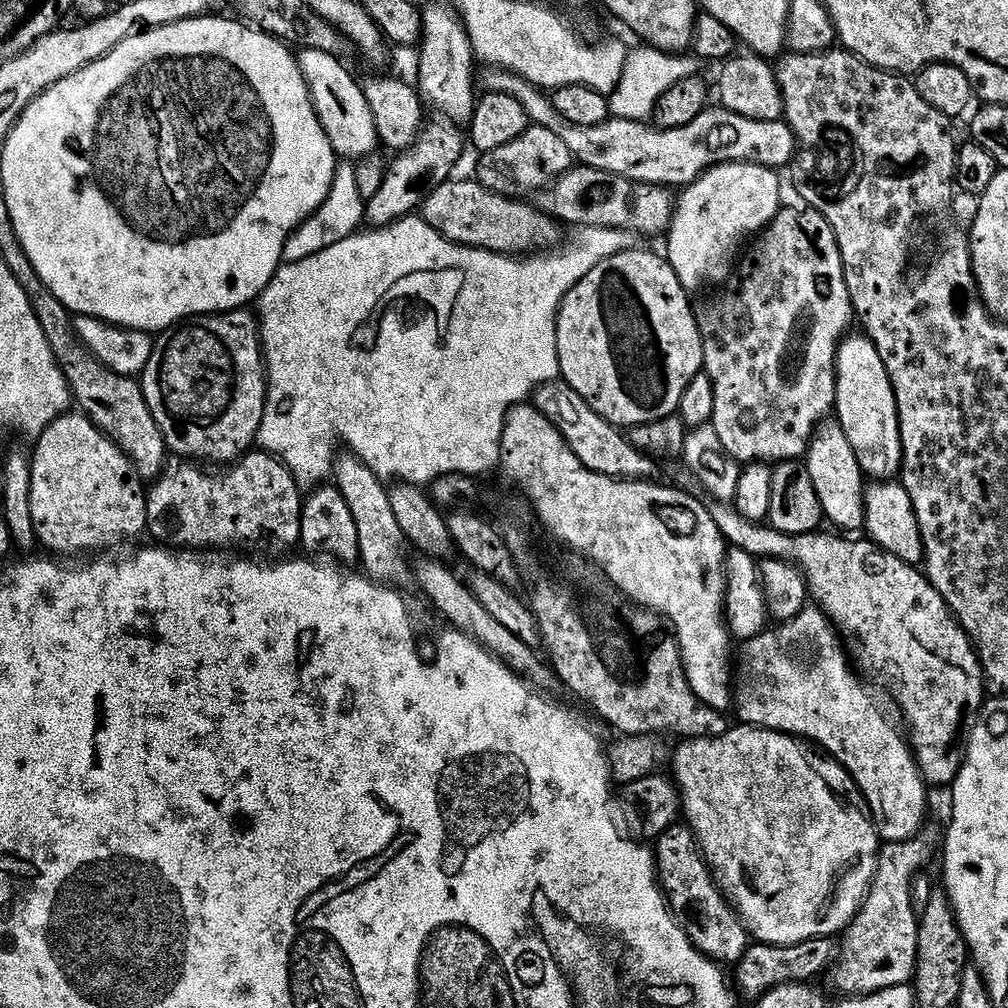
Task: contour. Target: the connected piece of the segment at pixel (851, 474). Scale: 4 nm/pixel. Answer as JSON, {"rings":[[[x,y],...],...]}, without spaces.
{"rings":[[[828,422],[819,429],[818,435],[808,445],[806,467],[810,482],[814,482],[814,490],[818,490],[818,502],[822,502],[827,523],[837,524],[841,528],[837,529],[844,534],[859,533],[856,531],[864,528],[866,477],[854,454],[854,446],[850,446],[839,423]]]}

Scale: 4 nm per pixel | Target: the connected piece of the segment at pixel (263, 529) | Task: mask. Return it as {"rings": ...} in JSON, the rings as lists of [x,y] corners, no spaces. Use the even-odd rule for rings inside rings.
{"rings":[[[263,450],[249,451],[227,470],[217,471],[220,472],[217,476],[200,468],[203,467],[199,463],[184,458],[169,459],[160,479],[147,489],[146,532],[149,537],[152,535],[156,539],[153,541],[163,542],[176,550],[228,550],[224,548],[244,544],[247,540],[252,544],[259,540],[272,540],[276,548],[292,548],[301,543],[300,516],[304,512],[304,500],[300,496],[302,488],[292,477],[290,469],[276,456]]]}

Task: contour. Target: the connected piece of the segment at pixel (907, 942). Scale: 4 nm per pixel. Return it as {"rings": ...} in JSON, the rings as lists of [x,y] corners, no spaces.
{"rings":[[[927,834],[900,840],[897,844],[885,843],[880,850],[880,863],[876,877],[872,880],[872,888],[860,908],[860,913],[848,925],[843,933],[844,953],[839,953],[834,967],[831,969],[832,984],[845,997],[869,996],[887,988],[897,988],[903,984],[911,985],[916,975],[916,955],[918,954],[918,913],[912,905],[914,893],[912,883],[916,875],[932,860],[932,851],[938,848],[938,840]]]}

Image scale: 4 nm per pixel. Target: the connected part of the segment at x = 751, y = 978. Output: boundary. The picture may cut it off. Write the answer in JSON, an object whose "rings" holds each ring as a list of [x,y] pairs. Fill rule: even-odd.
{"rings":[[[821,936],[819,940],[807,940],[801,944],[783,946],[753,943],[735,969],[736,980],[752,1002],[759,1000],[772,988],[777,988],[779,984],[802,984],[815,981],[815,976],[822,975],[824,971],[825,975],[833,967],[832,943],[834,940],[830,936]]]}

